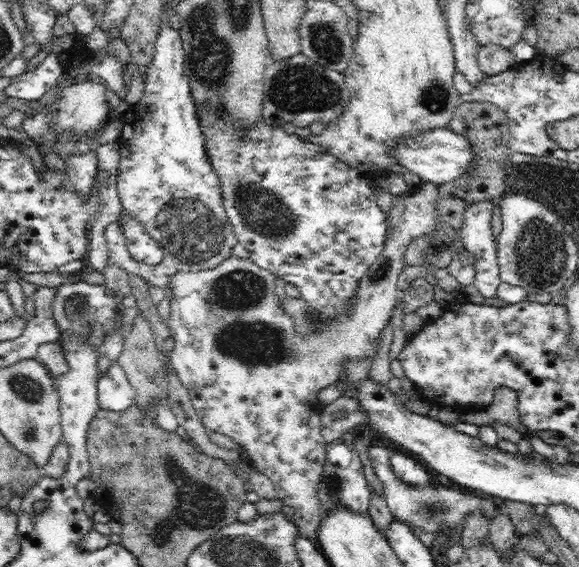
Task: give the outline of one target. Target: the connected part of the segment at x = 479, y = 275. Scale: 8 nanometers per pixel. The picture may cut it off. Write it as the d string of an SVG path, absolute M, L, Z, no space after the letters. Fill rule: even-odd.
M474 200L472 205L467 207L463 217L463 224L460 228L460 237L465 249L472 254L475 260L475 279L473 285L476 286L484 298L496 297L496 289L501 283L500 267L498 266L498 249L496 237L492 233L492 214L495 203L492 200Z

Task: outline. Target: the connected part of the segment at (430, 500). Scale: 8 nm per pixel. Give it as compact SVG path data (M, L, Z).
M384 446L369 447L371 465L379 480L382 481L383 496L394 520L402 521L410 528L412 528L411 526L418 526L425 532L437 535L442 530L459 531L461 527L463 528L467 516L473 512L480 511L484 513L488 520L491 520L496 513L500 513L495 504L492 504L490 500L478 498L477 494L474 496L474 492L464 494L464 490L446 488L444 485L435 486L433 481L428 482L426 486L412 486L407 482L398 480L390 462L389 455L391 451L390 448Z

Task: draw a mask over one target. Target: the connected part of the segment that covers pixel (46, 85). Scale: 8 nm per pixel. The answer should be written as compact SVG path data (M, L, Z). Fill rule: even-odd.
M58 53L48 54L34 70L26 70L21 76L12 79L4 94L6 97L29 102L39 100L60 81L63 72L63 66L58 61Z

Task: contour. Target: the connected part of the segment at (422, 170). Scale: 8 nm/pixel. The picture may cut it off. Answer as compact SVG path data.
M432 128L399 144L392 153L396 162L405 166L410 172L417 174L422 182L433 182L435 185L456 180L466 172L470 160L475 157L473 145L464 136L450 130L450 128Z

